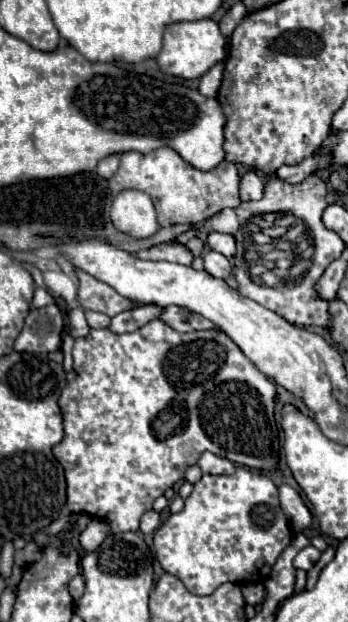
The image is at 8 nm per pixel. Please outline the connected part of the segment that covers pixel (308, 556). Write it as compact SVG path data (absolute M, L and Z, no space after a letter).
M306 546L306 548L302 548L302 550L296 554L296 558L294 558L294 568L310 570L310 568L316 564L318 558L320 558L320 552L318 552L314 546Z

